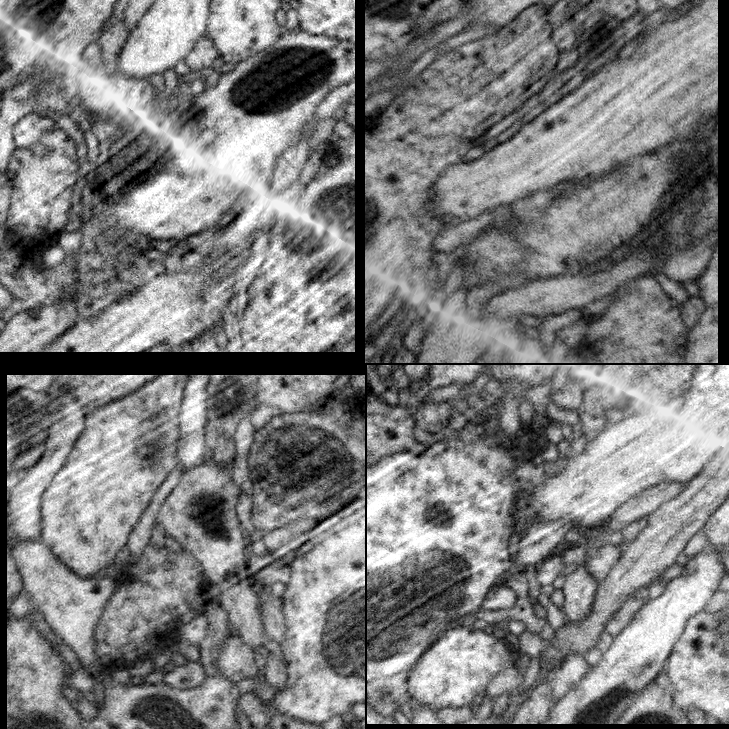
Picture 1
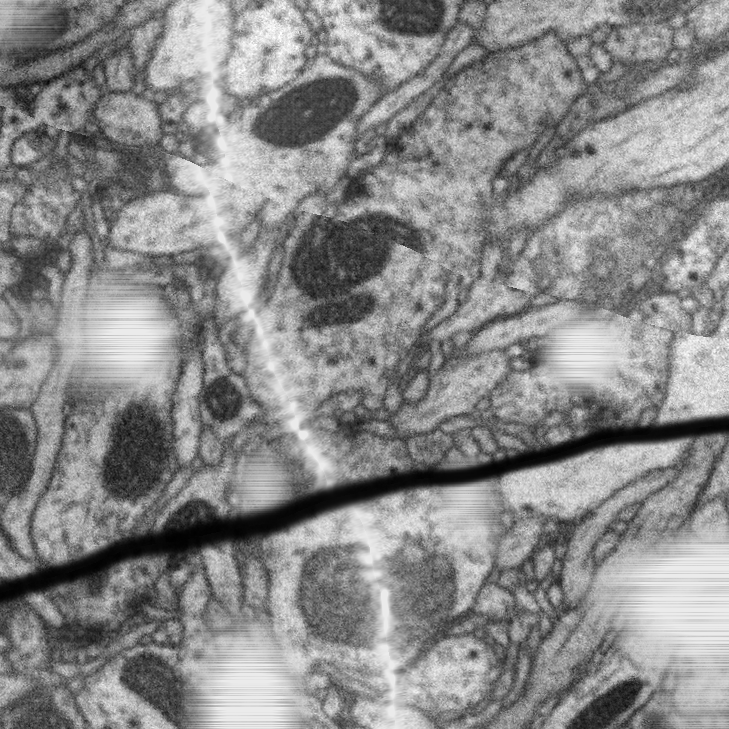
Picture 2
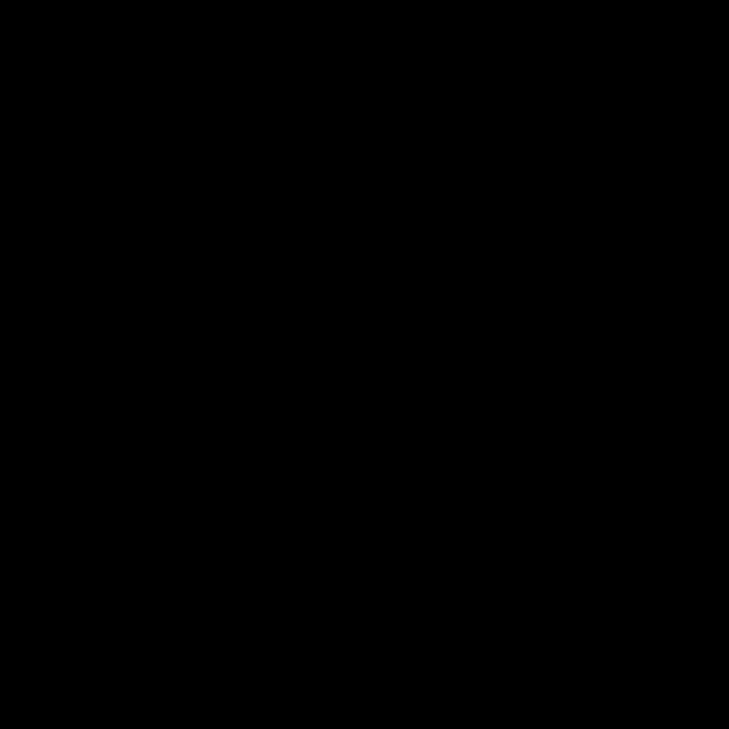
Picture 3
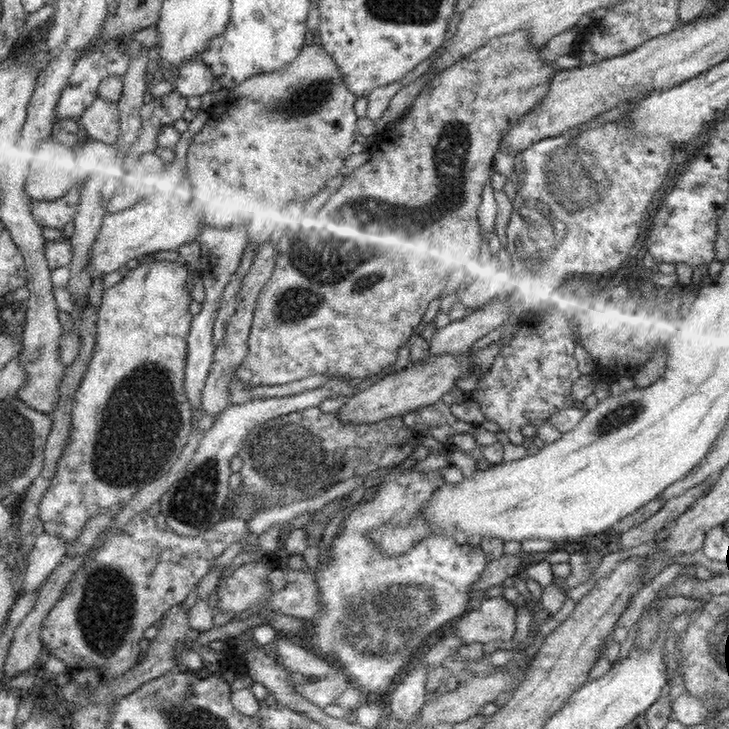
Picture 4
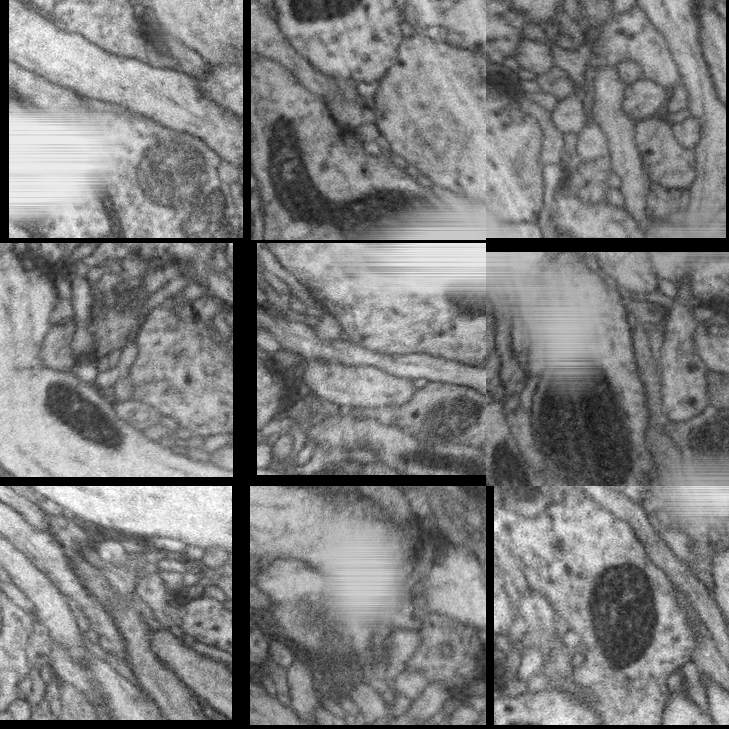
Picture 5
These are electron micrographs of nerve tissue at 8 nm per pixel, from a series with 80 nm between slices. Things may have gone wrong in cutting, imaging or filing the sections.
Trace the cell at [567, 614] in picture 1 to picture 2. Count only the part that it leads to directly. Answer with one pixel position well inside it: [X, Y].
[577, 565]

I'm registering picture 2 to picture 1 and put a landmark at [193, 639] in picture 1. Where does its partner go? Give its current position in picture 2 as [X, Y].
[174, 592]

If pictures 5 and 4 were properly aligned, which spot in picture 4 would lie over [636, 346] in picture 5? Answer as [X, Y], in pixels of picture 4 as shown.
[90, 340]

